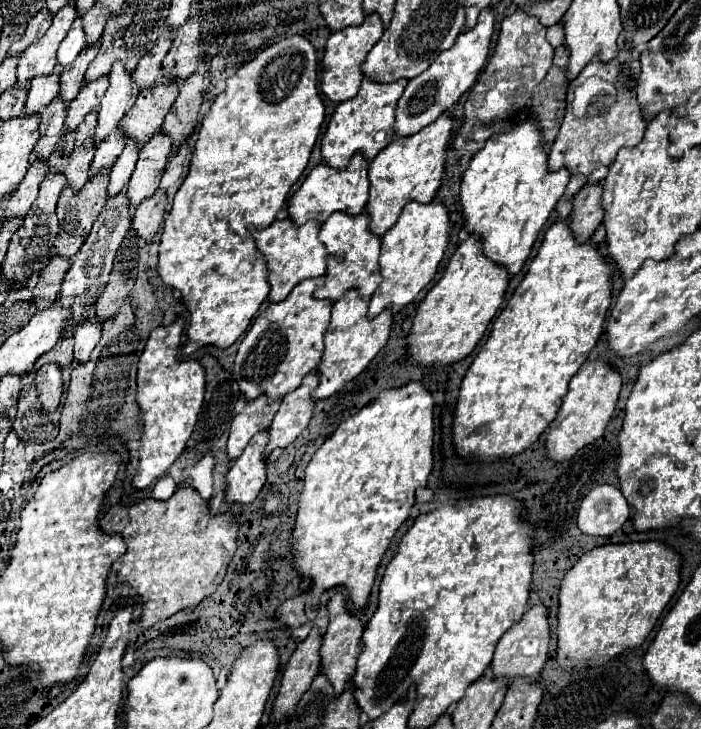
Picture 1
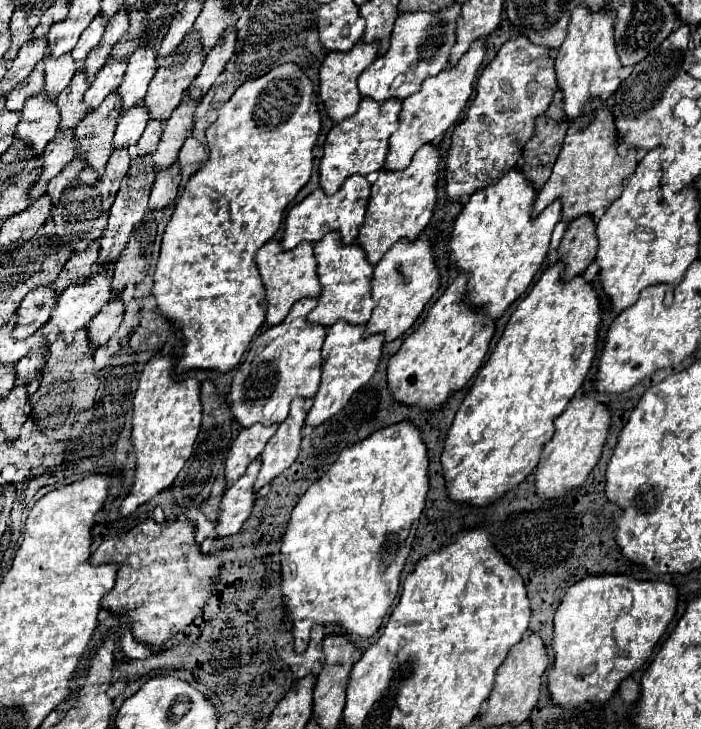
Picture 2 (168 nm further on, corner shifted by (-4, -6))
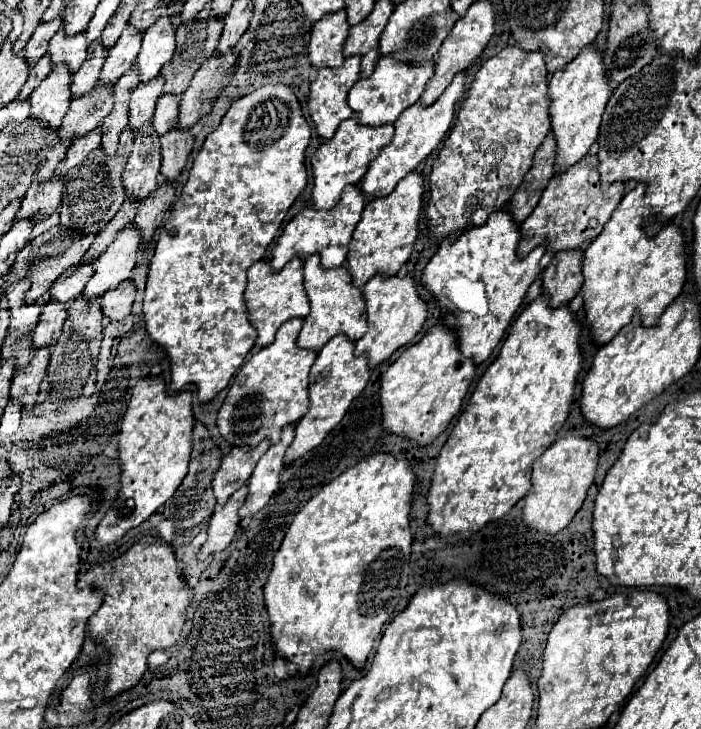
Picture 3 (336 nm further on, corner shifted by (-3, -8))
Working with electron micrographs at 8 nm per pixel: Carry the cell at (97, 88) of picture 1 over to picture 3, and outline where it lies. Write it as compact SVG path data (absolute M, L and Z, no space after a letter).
M127 26L123 30L121 38L111 48L111 52L103 64L97 84L115 84L133 66L133 60L141 48L141 38L143 38L143 34L131 26Z

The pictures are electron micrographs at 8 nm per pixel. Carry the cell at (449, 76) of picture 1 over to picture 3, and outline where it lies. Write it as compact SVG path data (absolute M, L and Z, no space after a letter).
M465 72L457 74L451 82L451 86L429 106L423 106L423 102L419 100L415 106L407 108L407 112L403 112L403 116L399 116L399 120L395 120L395 136L393 140L379 152L379 156L371 162L367 174L363 176L363 180L359 182L359 188L365 194L371 194L375 198L379 196L387 196L397 182L411 170L415 170L419 166L419 162L423 158L427 158L443 140L445 132L451 128L453 118L455 118L455 108L457 104L463 100L465 94L465 82L467 76Z

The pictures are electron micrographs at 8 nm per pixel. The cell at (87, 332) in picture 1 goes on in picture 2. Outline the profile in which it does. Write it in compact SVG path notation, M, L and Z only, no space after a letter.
M112 296L102 310L92 318L90 326L88 326L88 336L92 346L100 346L104 342L108 342L108 338L116 332L116 328L122 324L124 318L124 304L120 296Z

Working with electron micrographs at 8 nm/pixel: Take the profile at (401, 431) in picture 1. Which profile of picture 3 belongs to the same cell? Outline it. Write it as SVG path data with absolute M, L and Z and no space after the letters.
M377 452L371 454L363 460L359 460L355 466L347 468L343 474L339 474L335 480L331 480L329 484L325 484L321 488L321 492L317 496L313 496L293 518L281 548L275 554L273 560L273 570L269 574L269 580L265 584L265 604L267 604L267 612L269 612L269 620L271 620L271 636L275 642L275 648L279 650L279 654L291 662L297 664L299 674L307 674L309 668L313 666L313 660L317 654L323 654L327 650L337 650L341 652L347 660L353 662L353 666L363 668L369 652L373 650L375 640L381 636L383 626L391 620L393 612L395 612L395 602L399 600L401 592L407 586L407 576L409 576L409 556L411 556L411 532L409 532L409 514L411 514L411 506L413 506L413 490L415 490L415 472L413 466L407 460L407 454L391 454L391 452Z

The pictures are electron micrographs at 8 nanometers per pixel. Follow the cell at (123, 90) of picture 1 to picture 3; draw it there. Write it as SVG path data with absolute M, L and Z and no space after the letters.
M159 18L151 28L143 34L141 52L135 60L135 70L143 84L155 78L163 64L171 60L175 52L175 26L169 18Z

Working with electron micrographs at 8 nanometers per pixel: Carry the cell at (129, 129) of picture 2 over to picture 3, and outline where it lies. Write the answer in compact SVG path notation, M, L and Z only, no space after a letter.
M157 76L147 84L139 84L135 92L131 92L129 100L129 128L133 132L139 132L147 120L153 118L157 98L163 92L163 78Z

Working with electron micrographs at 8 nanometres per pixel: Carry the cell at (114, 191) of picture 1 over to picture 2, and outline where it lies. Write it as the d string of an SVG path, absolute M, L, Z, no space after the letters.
M150 120L140 142L138 142L138 156L144 156L148 152L154 152L158 142L160 142L160 136L162 136L162 130L164 130L164 122L162 120Z

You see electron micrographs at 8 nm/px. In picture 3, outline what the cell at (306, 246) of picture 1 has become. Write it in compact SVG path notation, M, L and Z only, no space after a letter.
M301 258L289 260L281 272L275 272L267 260L255 262L247 272L245 300L249 308L249 318L259 332L257 346L271 344L275 340L277 328L283 322L287 322L289 318L297 318L297 316L305 318L309 312L309 300L303 288L303 260Z

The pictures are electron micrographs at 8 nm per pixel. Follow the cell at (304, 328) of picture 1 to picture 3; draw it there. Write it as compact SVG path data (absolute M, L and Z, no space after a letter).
M303 318L285 322L277 330L275 342L251 354L251 358L233 376L227 398L217 416L219 432L229 444L255 446L263 438L269 438L275 444L285 424L295 424L301 416L307 414L309 368L313 366L317 352L297 346L301 324Z

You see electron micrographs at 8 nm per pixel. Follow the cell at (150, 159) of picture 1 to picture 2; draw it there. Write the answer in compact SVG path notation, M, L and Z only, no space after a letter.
M188 92L182 98L182 104L172 112L172 116L166 120L164 126L164 134L162 140L156 148L156 152L152 154L154 166L156 170L164 170L168 166L172 166L178 158L178 152L184 144L184 140L192 134L194 128L194 112L198 108L198 104L202 102L202 98L192 98Z

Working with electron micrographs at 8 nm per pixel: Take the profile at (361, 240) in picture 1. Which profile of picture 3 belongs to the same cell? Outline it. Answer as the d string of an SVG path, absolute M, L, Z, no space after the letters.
M313 254L305 260L305 290L311 302L311 312L305 318L297 338L301 348L311 350L321 350L335 334L345 334L351 340L359 340L367 332L367 308L363 292L353 284L349 268L345 268L345 264L339 268L323 268L319 260L319 254Z

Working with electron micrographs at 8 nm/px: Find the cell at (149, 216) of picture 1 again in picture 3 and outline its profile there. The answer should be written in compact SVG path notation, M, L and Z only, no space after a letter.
M177 128L169 130L161 138L161 180L175 182L185 162L193 150L193 136L189 132L179 132Z

